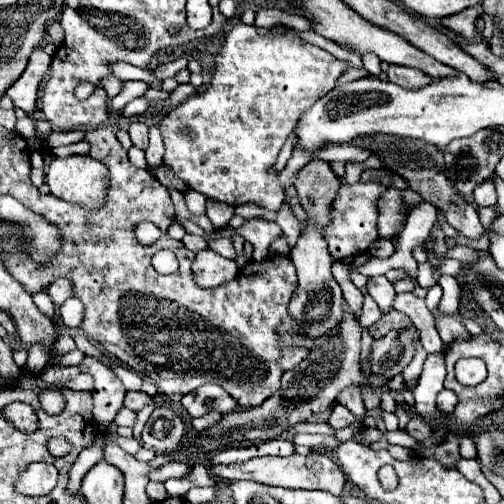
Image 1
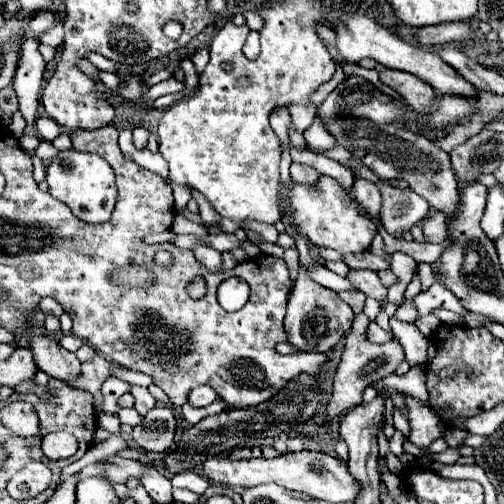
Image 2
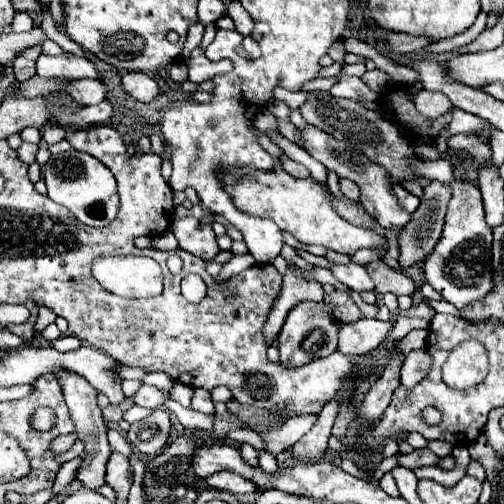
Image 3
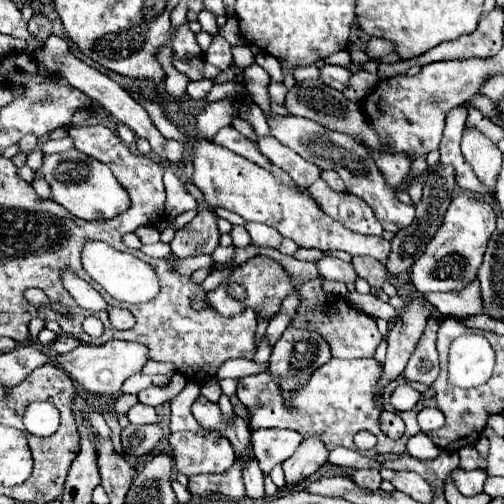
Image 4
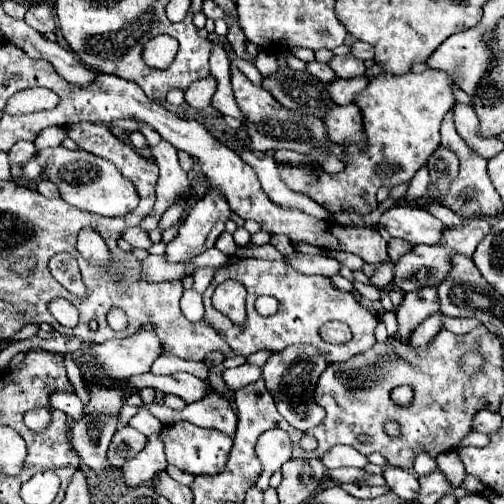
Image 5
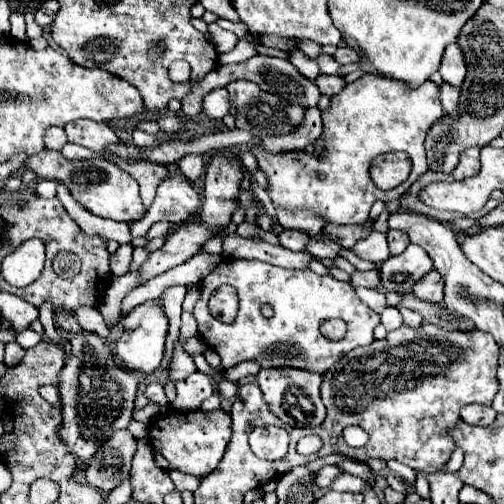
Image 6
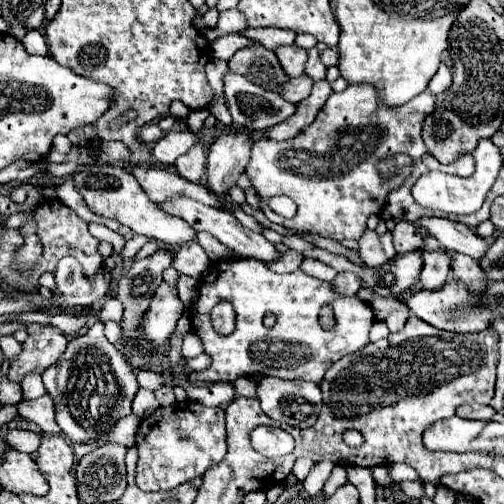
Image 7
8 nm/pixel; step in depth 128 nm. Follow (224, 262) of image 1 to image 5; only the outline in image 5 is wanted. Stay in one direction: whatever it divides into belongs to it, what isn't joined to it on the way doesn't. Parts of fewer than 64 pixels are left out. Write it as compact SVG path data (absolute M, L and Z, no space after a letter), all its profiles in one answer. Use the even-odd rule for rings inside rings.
M208 190L206 196L198 200L184 218L176 238L166 246L164 258L168 262L184 262L212 248L216 238L224 232L228 218L230 208L224 196Z

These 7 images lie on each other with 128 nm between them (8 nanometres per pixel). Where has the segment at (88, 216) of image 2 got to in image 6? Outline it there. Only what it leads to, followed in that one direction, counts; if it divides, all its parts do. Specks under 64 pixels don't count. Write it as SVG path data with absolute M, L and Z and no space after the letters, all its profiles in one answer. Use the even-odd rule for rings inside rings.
M42 150L40 154L26 158L24 168L36 172L38 178L62 182L70 190L70 194L96 216L132 224L132 222L142 220L146 214L146 208L144 208L144 204L140 200L140 192L138 192L138 182L130 174L120 170L114 162L110 162L102 156L96 156L92 160L66 160L60 152Z

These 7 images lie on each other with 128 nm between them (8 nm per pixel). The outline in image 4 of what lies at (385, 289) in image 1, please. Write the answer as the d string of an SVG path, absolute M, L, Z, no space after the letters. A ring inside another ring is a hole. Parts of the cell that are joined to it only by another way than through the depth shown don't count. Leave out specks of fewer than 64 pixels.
M324 256L316 260L318 274L326 280L340 280L340 282L354 282L358 276L354 272L354 266L350 262L342 262L332 256Z

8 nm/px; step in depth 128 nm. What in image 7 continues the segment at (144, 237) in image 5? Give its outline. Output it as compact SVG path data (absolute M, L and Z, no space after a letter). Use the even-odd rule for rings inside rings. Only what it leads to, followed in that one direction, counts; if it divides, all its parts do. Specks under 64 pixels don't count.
M66 180L60 188L56 188L56 192L58 192L58 200L64 202L68 208L72 208L84 222L88 222L88 224L90 224L90 222L100 222L100 224L108 226L110 230L116 230L116 228L120 226L116 220L108 220L108 218L96 216L96 214L86 206L84 198L78 196L78 190L76 190L76 186L74 186L74 180Z

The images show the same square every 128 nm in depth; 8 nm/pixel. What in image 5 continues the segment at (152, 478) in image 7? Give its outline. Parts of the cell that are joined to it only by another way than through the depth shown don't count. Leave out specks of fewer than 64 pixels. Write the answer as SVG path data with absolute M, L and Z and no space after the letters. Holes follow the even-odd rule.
M176 422L170 424L166 428L162 428L160 432L162 440L164 440L164 452L166 452L166 460L172 466L178 466L180 470L188 472L188 474L218 474L222 472L222 468L226 466L230 448L232 448L232 438L216 432L212 428L200 428L194 426L190 422Z

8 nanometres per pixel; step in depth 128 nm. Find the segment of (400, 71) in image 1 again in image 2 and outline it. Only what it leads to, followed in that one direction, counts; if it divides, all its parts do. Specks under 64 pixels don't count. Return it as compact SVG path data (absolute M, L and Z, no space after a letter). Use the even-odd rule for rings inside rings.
M384 70L380 72L380 82L394 88L410 108L416 108L416 112L428 112L428 108L432 108L432 100L436 100L434 88L408 72Z

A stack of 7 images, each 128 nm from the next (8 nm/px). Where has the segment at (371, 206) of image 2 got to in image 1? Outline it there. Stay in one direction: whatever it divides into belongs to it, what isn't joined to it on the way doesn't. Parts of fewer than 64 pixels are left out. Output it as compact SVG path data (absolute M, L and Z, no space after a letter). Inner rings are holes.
M388 188L378 202L378 236L390 240L396 232L400 232L402 216L404 216L402 196L398 190Z

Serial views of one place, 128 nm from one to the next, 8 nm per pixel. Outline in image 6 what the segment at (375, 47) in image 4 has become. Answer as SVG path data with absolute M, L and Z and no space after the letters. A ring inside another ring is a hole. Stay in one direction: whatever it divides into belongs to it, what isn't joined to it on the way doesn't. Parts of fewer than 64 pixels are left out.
M338 46L338 50L334 52L334 60L336 62L340 62L340 64L350 64L350 62L356 62L360 56L358 56L358 52L356 50L352 50L352 48L348 48L348 46Z

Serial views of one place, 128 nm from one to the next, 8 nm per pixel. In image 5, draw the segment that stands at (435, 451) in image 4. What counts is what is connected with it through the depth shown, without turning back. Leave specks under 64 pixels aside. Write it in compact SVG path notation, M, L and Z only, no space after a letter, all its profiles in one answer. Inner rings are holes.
M418 452L416 460L414 460L414 472L418 476L426 476L426 474L432 474L436 470L436 460L428 454L428 452Z

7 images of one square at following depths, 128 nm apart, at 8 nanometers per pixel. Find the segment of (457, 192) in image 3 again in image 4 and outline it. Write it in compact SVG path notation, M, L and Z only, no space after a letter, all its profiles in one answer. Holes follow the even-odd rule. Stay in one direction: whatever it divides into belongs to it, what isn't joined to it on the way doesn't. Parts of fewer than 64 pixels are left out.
M370 148L368 152L376 160L376 166L380 168L382 176L388 178L390 188L398 188L408 178L410 158L406 154L378 154L378 152L372 152ZM462 192L458 198L452 200L450 208L446 210L442 226L436 230L434 238L428 242L426 252L412 264L408 274L410 284L420 294L464 288L468 282L476 278L478 266L482 264L482 256L486 250L486 242L494 230L496 230L494 208L484 200L470 198L468 192Z

